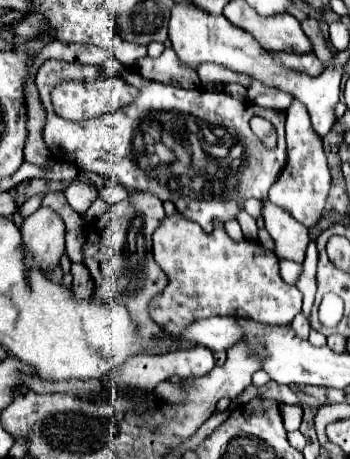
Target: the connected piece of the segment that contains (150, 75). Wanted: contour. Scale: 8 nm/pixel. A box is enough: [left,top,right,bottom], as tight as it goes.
[136,48,200,88]

